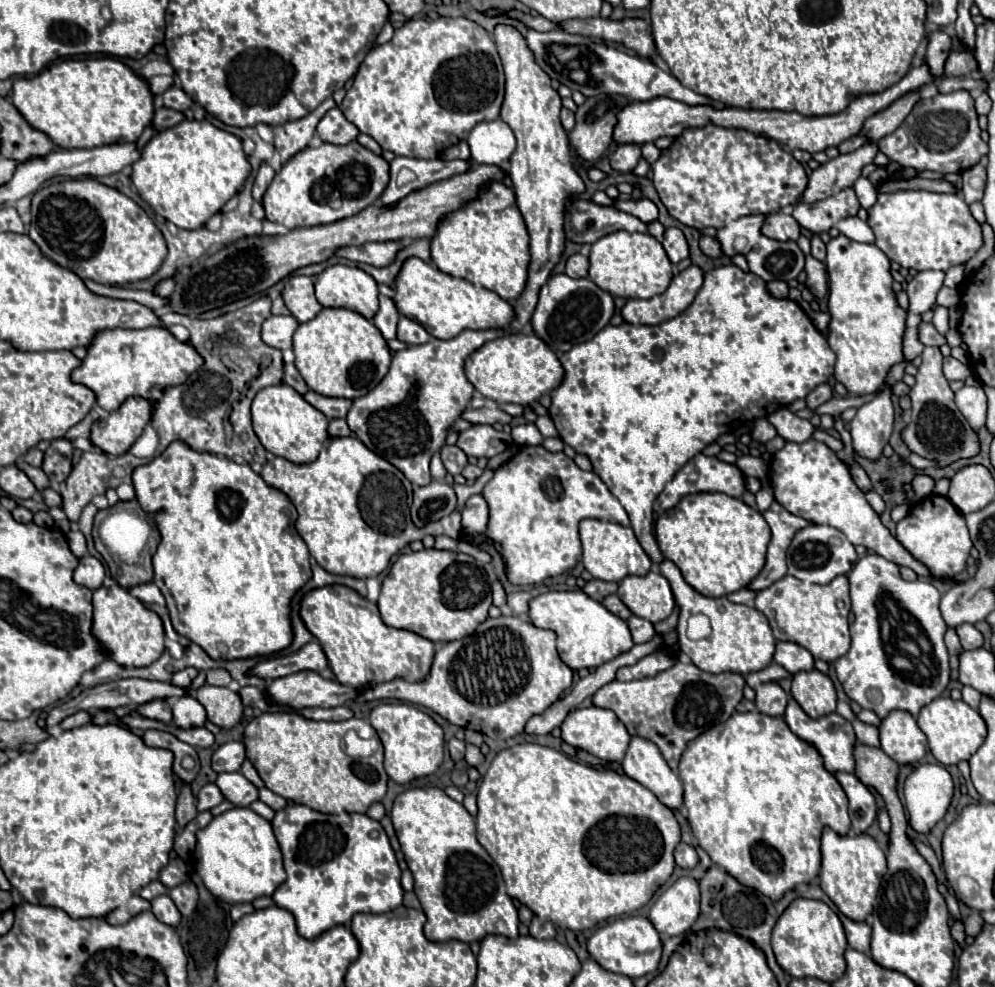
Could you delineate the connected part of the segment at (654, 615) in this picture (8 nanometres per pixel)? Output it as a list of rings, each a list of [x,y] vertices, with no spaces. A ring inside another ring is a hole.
[[[657,570],[645,576],[627,576],[619,582],[617,596],[635,614],[653,624],[663,622],[675,608],[675,598],[665,576]]]

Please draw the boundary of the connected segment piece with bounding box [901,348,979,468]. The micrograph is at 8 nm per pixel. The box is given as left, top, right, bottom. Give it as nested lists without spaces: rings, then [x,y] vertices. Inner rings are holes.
[[[925,348],[921,358],[923,358],[923,364],[919,366],[919,372],[915,376],[917,384],[909,392],[911,402],[913,402],[911,422],[901,432],[905,446],[911,452],[915,452],[927,460],[935,460],[939,468],[945,468],[945,466],[957,462],[957,458],[977,456],[979,454],[979,434],[971,428],[967,418],[955,406],[955,394],[949,388],[949,382],[941,372],[943,356],[941,356],[939,348]]]

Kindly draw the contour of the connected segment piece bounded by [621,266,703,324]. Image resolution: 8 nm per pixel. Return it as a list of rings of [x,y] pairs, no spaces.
[[[689,266],[673,276],[669,288],[649,300],[627,300],[621,314],[629,324],[661,324],[681,314],[703,286],[703,270]]]

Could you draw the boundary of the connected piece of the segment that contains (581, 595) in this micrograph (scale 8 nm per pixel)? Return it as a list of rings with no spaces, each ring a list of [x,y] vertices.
[[[553,590],[541,594],[529,602],[529,620],[539,628],[553,630],[557,634],[559,658],[571,668],[597,668],[621,652],[631,650],[633,638],[625,620],[609,612],[601,602],[593,600],[581,590]]]

